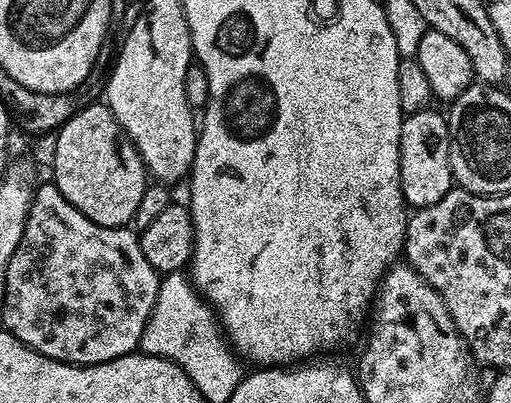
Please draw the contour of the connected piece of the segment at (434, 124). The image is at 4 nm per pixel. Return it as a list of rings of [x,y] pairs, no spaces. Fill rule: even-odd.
[[[428,107],[404,116],[399,144],[399,170],[401,171],[401,191],[408,206],[424,209],[437,199],[444,197],[453,187],[451,176],[451,156],[449,143],[451,136],[447,130],[447,118],[441,112],[434,113]]]

